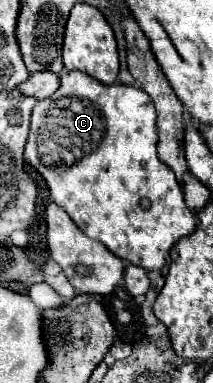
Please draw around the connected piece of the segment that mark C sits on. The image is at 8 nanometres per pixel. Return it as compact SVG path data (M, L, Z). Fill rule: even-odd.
M80 71L60 73L58 91L38 101L24 151L24 159L46 179L50 197L92 239L104 243L116 257L148 271L162 269L172 245L194 231L194 213L184 205L184 193L170 169L158 159L156 109L148 93L138 87L104 85Z

